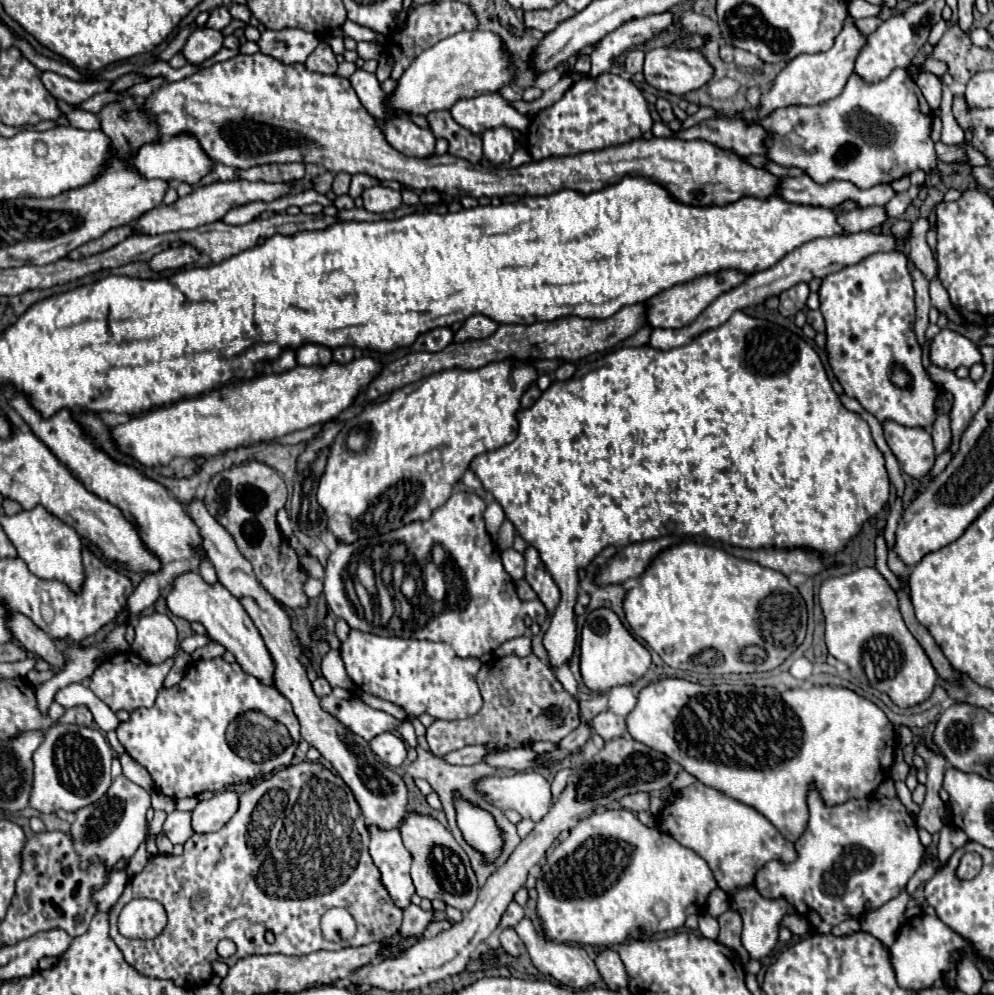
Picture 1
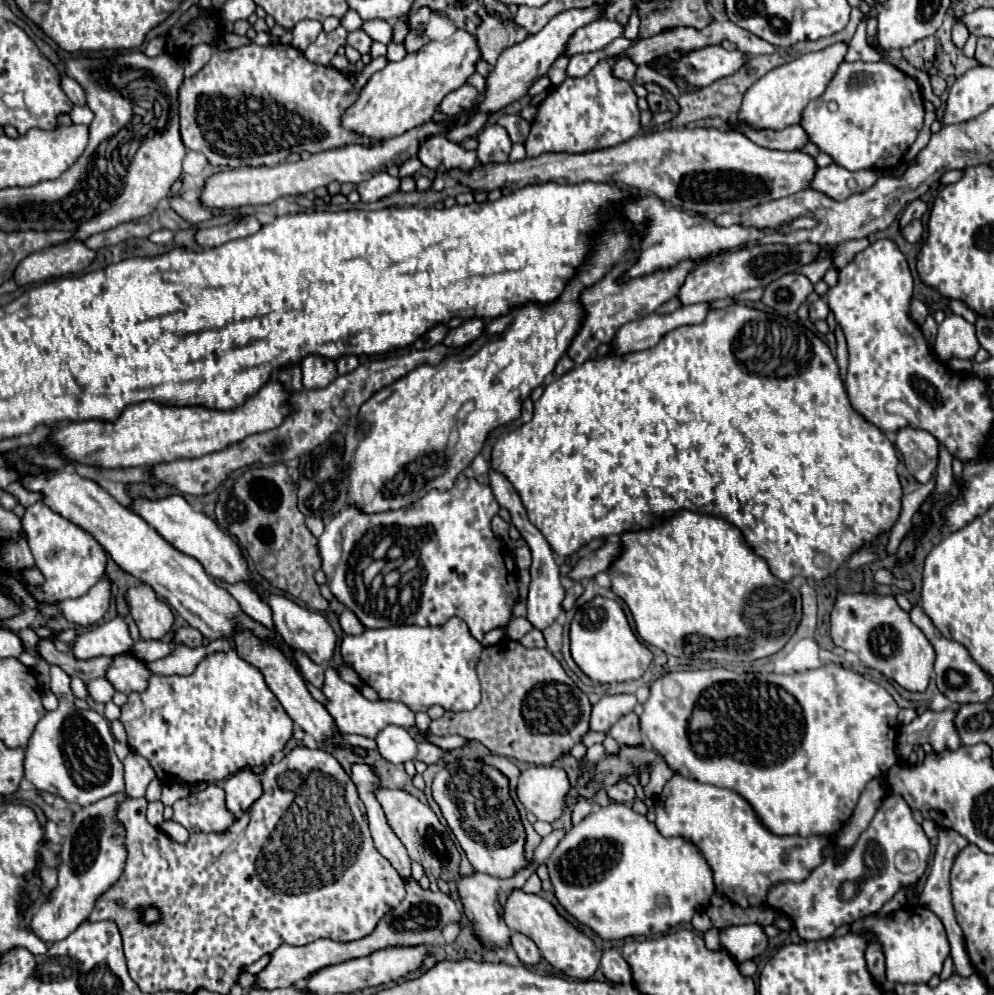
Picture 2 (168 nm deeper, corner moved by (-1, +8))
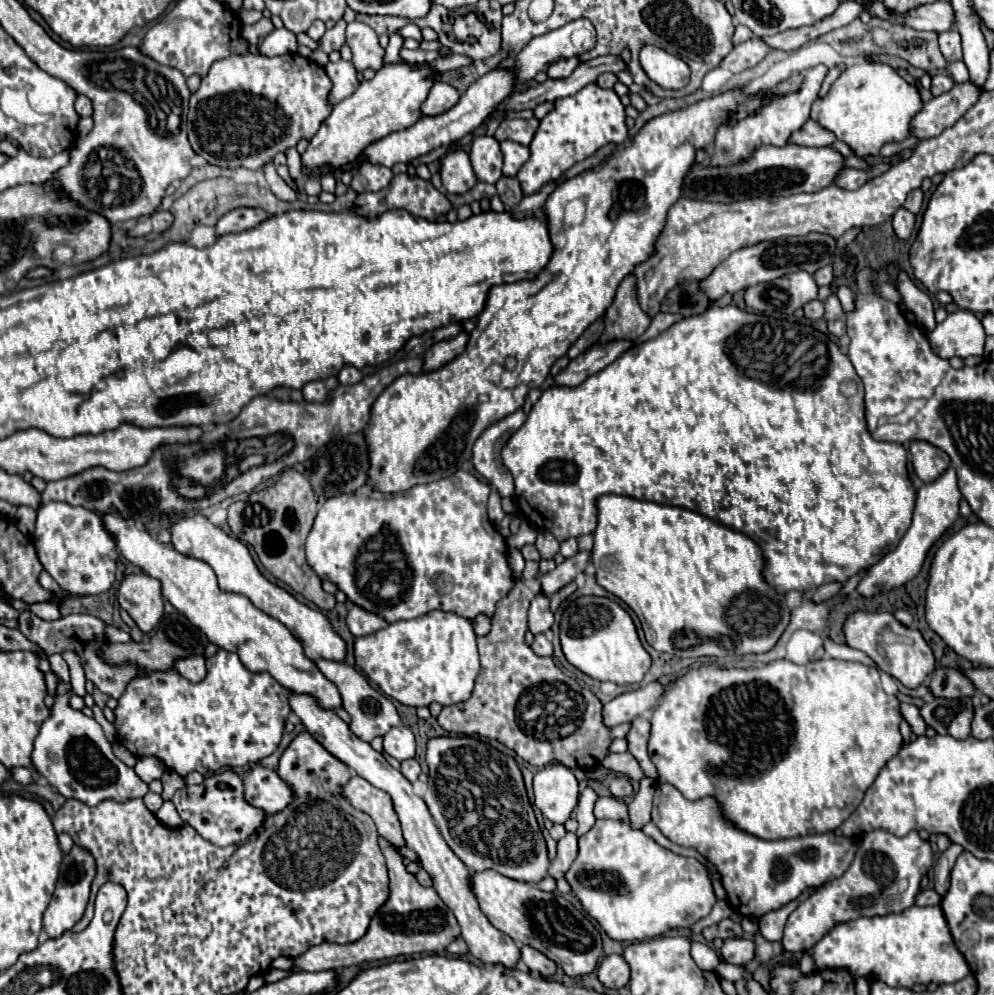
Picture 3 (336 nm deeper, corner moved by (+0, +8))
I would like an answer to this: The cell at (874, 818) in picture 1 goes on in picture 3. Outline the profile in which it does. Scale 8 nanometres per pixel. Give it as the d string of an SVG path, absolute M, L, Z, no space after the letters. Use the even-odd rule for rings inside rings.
M872 830L864 834L850 868L840 878L830 880L828 884L818 888L788 916L782 938L784 950L808 950L838 922L848 922L862 916L886 916L912 908L914 898L920 892L920 880L932 868L932 860L932 848L918 836L918 832L910 832L902 838L892 836L884 830Z

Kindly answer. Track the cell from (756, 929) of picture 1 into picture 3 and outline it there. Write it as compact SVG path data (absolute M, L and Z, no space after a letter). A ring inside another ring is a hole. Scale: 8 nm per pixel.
M732 938L732 940L724 940L722 946L722 958L728 964L736 964L736 966L744 966L754 958L754 942L748 938Z

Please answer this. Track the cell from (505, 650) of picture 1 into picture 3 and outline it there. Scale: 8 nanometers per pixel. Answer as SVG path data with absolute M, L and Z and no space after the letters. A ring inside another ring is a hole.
M536 634L534 644L532 644L532 650L534 650L538 656L552 656L552 644L546 640L544 634Z

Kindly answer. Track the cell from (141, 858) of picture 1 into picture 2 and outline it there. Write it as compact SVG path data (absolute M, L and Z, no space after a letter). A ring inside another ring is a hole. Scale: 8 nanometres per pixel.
M151 802L147 808L147 822L155 828L163 824L163 802Z

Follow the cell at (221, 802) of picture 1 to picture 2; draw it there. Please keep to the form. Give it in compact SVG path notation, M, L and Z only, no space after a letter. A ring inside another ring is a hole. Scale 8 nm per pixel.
M241 770L229 776L221 788L225 790L225 806L231 814L239 816L261 796L261 782L259 776L251 770Z

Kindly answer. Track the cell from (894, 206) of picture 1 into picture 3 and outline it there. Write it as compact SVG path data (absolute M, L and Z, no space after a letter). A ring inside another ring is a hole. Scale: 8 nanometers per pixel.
M936 74L936 76L932 78L932 88L930 88L930 92L932 92L932 96L940 96L940 94L952 90L952 86L954 86L954 80L952 80L948 74Z

